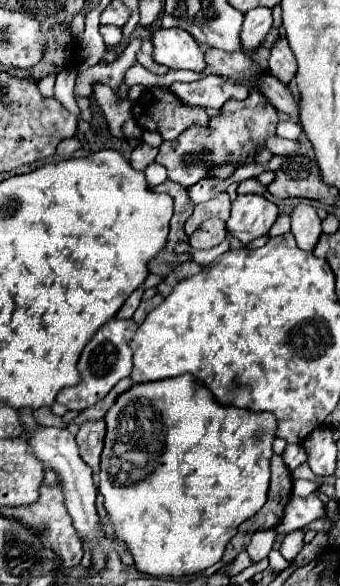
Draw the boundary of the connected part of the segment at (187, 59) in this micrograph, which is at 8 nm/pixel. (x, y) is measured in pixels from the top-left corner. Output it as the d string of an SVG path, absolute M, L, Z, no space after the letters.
M159 28L153 32L153 60L167 68L203 72L207 68L204 53L195 38L185 30Z

